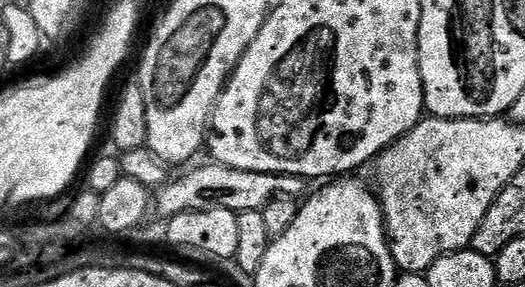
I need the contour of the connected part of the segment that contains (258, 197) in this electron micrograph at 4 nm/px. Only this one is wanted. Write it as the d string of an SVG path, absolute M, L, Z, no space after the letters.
M207 163L201 169L192 169L185 177L169 180L154 193L154 209L171 219L183 213L209 213L215 209L234 211L237 215L255 209L267 210L267 205L275 197L305 196L305 178L286 177L279 173L259 173L258 171L238 171L225 165Z

